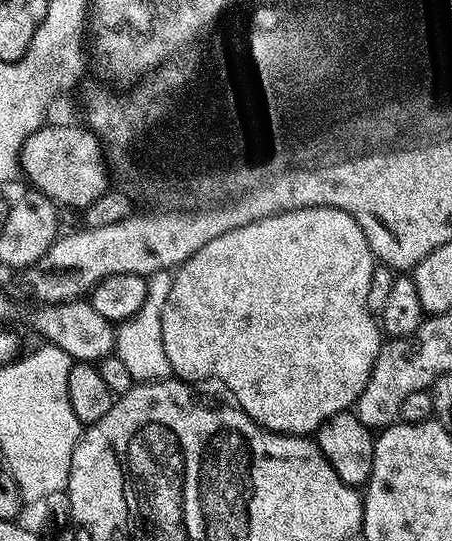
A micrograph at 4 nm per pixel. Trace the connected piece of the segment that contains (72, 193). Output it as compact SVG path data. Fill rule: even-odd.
M42 125L23 143L19 169L25 172L34 190L49 197L58 206L70 205L73 209L84 211L105 196L107 168L97 137L89 129L78 125Z

